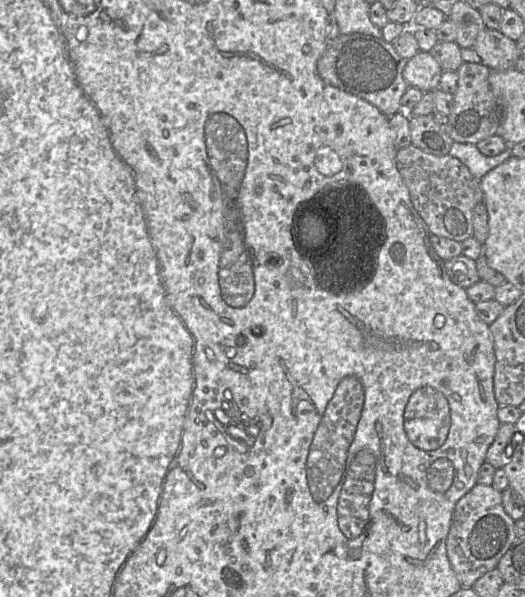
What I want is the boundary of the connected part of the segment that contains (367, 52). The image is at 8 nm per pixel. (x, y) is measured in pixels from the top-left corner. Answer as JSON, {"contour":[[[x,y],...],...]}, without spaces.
{"contour":[[[364,33],[340,34],[336,40],[329,42],[325,52],[318,60],[317,72],[327,84],[366,100],[390,117],[401,111],[401,98],[409,87],[403,78],[407,60],[395,51],[392,43],[386,42],[383,38]]]}

